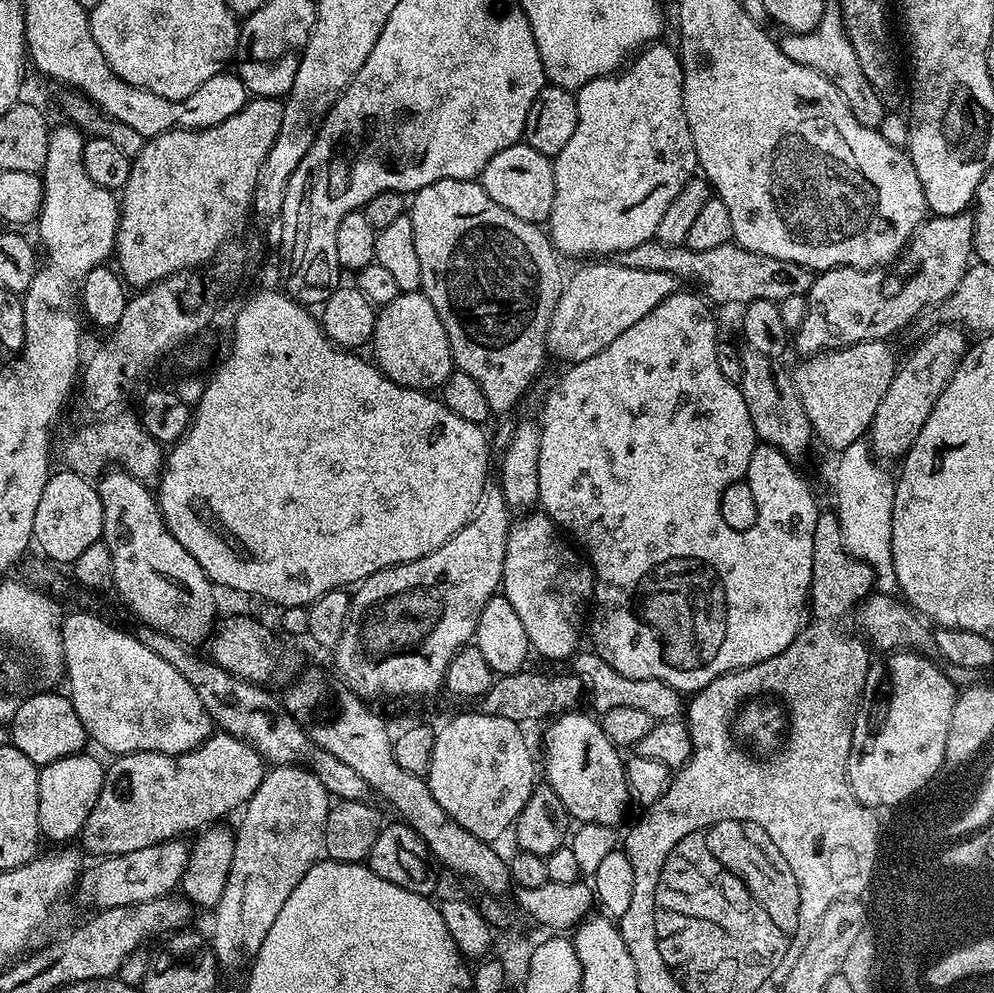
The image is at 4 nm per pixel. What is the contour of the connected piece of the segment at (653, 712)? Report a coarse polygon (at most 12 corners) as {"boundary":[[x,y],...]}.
{"boundary":[[596,651],[570,668],[593,713],[630,706],[653,722],[681,715],[682,694],[650,678],[626,678]]}

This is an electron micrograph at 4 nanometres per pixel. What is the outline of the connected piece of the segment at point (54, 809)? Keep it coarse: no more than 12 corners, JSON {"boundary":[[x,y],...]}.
{"boundary":[[89,754],[40,768],[38,826],[45,841],[83,833],[105,765]]}

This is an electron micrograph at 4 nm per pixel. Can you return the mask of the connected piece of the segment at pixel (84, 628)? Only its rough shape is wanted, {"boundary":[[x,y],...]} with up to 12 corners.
{"boundary":[[62,626],[71,700],[111,754],[193,752],[202,698],[131,631]]}

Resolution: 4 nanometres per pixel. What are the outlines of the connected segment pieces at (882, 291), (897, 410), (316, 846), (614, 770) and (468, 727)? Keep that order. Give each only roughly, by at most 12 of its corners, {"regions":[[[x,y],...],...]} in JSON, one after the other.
{"regions":[[[929,215],[898,259],[813,279],[801,357],[888,340],[954,294],[973,217]],[[930,333],[897,367],[866,439],[881,462],[910,450],[970,343]],[[309,768],[265,771],[235,825],[210,943],[256,957],[321,859],[328,791]],[[587,711],[544,732],[542,776],[580,824],[619,825],[625,757]],[[478,710],[436,728],[434,802],[489,842],[538,784],[525,729]]]}

